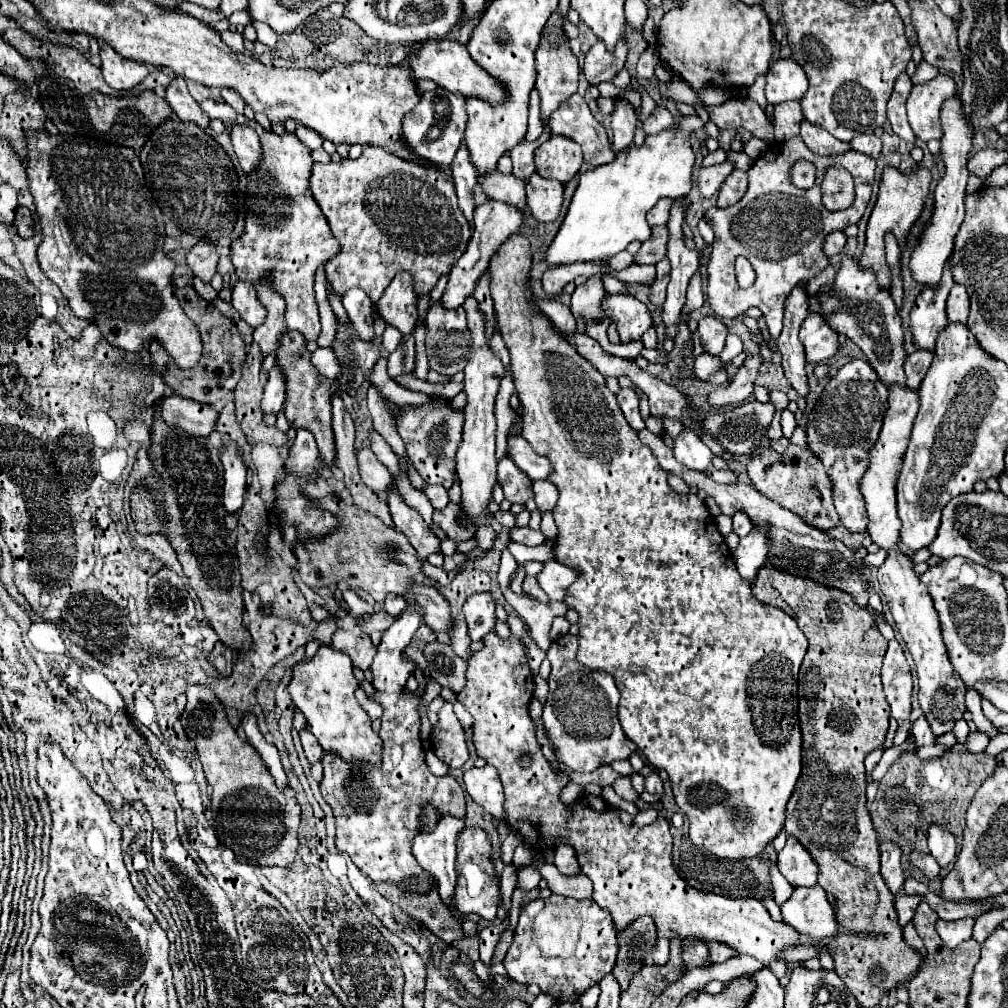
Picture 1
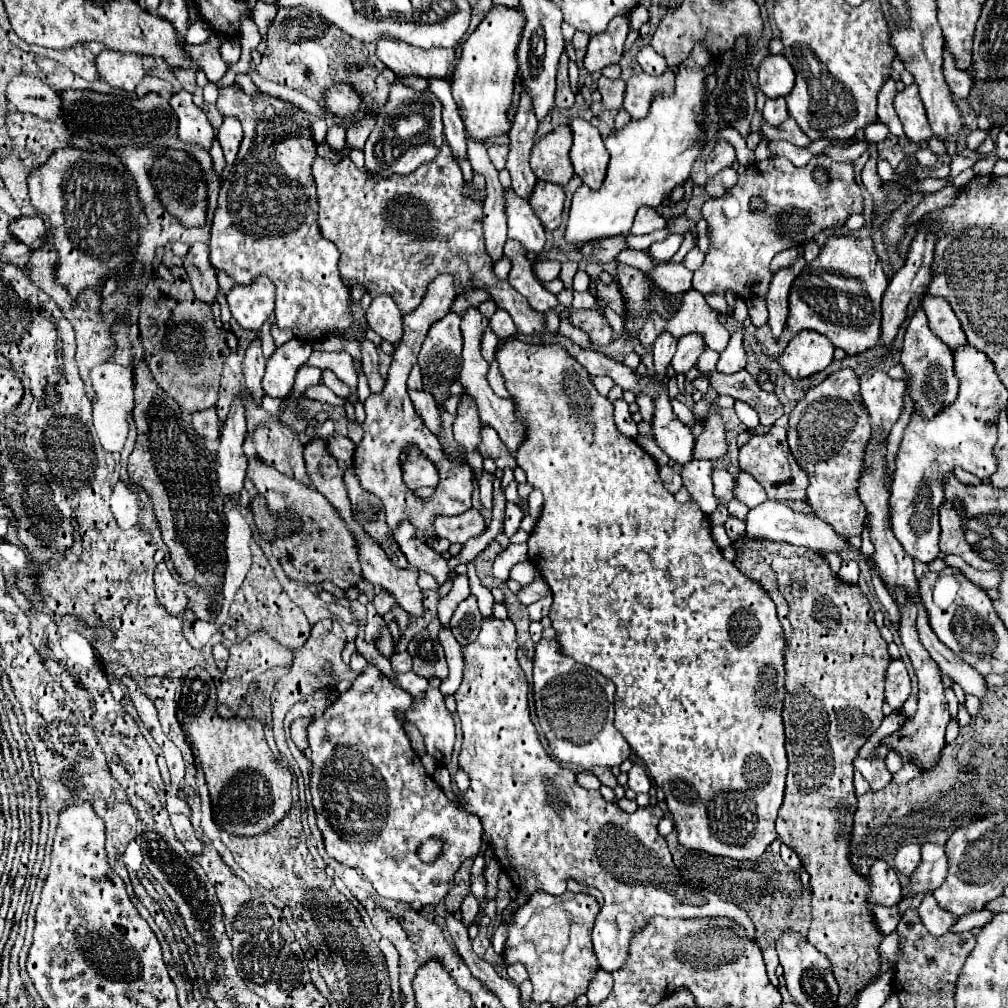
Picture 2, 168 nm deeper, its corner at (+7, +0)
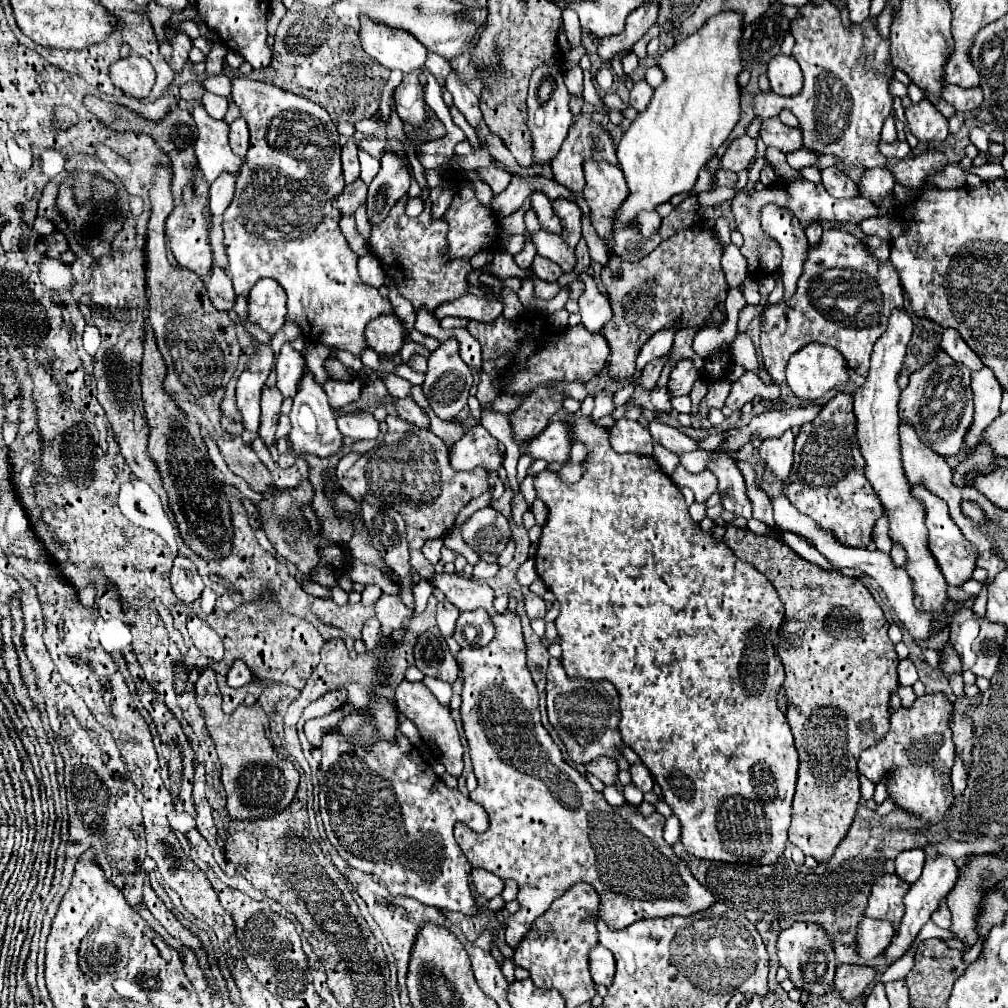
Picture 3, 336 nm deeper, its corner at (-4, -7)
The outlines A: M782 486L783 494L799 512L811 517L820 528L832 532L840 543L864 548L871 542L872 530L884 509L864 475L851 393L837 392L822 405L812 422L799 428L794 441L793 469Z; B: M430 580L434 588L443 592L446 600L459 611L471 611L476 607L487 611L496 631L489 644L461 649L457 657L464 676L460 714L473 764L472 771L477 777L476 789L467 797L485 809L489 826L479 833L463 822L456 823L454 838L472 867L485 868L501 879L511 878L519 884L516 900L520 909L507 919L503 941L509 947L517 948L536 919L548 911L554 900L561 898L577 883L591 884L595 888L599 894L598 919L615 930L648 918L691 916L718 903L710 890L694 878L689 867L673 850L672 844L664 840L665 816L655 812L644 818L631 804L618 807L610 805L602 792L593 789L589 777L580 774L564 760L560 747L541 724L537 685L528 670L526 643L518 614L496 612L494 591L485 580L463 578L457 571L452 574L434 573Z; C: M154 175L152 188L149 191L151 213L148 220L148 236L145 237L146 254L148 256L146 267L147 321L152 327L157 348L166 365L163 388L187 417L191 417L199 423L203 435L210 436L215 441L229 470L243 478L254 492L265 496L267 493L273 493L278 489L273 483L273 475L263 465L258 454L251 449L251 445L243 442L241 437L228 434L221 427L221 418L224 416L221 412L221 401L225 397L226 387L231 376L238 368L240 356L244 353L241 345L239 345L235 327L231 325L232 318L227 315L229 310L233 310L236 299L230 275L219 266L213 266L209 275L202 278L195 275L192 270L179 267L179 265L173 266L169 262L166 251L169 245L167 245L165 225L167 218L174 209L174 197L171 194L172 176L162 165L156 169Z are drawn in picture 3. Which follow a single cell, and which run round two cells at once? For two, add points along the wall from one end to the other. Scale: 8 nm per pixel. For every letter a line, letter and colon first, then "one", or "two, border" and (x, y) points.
A: one
B: one
C: two, border (203, 278), (203, 285), (210, 302), (218, 309), (226, 312)

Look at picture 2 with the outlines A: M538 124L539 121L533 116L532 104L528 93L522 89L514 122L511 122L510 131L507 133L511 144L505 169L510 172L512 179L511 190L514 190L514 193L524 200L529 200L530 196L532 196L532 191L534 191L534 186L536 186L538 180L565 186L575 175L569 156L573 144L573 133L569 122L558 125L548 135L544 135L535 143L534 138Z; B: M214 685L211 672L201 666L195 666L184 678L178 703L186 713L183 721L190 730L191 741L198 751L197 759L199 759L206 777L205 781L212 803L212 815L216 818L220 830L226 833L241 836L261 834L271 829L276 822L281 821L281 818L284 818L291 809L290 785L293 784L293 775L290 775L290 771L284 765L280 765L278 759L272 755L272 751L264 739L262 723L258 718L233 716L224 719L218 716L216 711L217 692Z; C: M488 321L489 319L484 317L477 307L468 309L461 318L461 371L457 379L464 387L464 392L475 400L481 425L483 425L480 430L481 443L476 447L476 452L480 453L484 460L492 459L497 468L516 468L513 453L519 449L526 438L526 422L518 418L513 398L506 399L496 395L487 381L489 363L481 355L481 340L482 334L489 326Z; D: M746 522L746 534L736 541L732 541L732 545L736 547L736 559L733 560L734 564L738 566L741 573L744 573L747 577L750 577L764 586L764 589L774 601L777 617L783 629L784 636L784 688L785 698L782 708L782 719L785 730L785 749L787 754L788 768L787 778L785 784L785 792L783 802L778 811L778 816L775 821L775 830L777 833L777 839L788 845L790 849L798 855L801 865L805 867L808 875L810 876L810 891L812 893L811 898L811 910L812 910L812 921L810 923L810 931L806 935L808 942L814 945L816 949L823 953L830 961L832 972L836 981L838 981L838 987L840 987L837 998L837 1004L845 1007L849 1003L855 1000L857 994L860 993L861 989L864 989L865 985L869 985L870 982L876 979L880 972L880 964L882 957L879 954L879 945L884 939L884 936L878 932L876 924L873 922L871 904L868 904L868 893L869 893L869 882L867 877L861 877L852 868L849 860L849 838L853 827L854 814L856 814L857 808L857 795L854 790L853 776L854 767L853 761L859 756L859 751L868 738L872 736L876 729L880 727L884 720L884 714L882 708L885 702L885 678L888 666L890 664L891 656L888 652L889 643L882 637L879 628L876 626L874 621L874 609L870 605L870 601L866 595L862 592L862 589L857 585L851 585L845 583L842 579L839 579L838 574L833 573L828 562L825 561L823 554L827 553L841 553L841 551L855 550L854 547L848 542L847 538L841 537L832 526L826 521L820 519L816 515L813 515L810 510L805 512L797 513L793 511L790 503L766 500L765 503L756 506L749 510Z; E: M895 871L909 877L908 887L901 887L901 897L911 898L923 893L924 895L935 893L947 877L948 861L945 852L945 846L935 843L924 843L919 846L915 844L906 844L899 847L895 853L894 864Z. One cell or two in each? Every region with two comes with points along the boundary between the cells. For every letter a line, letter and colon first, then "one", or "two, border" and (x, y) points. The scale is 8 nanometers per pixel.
A: two, border (535, 143), (531, 147), (528, 162), (531, 170), (539, 179)
B: one
C: two, border (483, 426), (488, 425), (512, 454)
D: two, border (744, 536), (762, 537), (769, 540), (801, 545), (819, 551), (822, 554)
E: two, border (921, 846), (919, 863), (908, 876)

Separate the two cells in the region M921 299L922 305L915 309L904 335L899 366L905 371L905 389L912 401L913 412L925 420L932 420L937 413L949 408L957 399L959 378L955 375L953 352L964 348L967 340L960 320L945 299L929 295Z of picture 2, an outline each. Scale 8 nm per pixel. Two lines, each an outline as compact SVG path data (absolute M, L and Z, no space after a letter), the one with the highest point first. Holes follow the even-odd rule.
M925 295L921 299L933 336L941 339L950 351L957 352L959 348L964 348L967 344L964 330L950 304L942 297Z
M922 306L915 309L904 335L903 349L899 366L905 371L905 389L913 404L913 412L932 420L937 413L949 408L957 399L959 378L955 375L955 357L953 351L938 337L933 336Z

